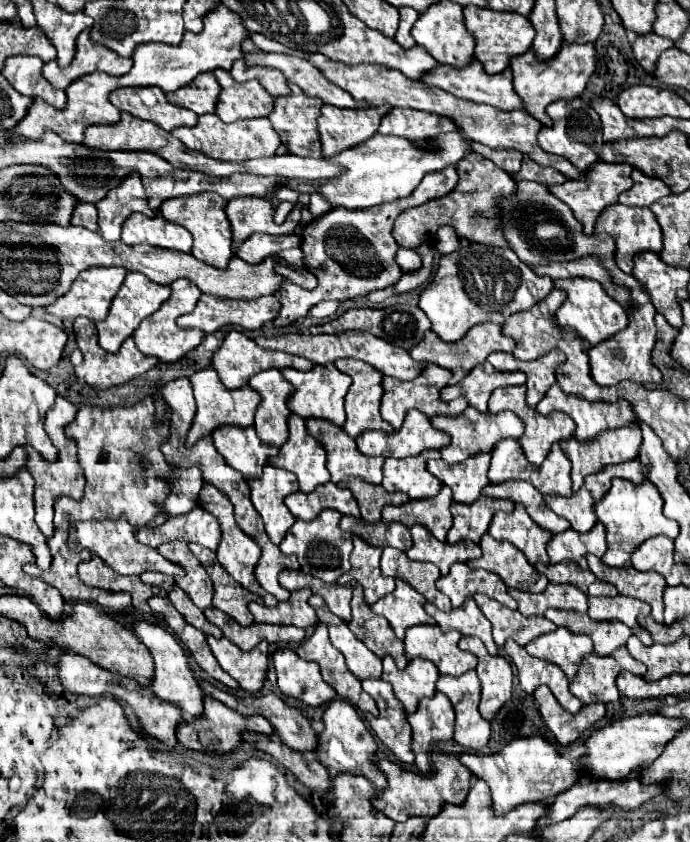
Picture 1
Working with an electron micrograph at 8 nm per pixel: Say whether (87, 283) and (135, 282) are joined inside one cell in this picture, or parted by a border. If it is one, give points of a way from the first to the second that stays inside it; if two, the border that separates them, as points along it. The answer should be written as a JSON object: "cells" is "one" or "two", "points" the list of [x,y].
{"cells":"two","points":[[95,321],[102,321],[108,317],[112,300],[122,287],[127,271]]}

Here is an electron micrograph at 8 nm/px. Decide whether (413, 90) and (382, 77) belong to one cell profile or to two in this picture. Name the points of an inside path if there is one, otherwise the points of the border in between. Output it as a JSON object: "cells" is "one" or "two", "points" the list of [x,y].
{"cells":"one","points":[[396,87]]}

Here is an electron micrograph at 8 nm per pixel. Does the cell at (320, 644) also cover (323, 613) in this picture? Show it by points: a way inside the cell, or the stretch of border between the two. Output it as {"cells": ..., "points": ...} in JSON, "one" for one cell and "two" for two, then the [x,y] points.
{"cells":"two","points":[[319,623],[325,624],[328,627],[330,642],[344,655],[348,670],[361,681]]}

